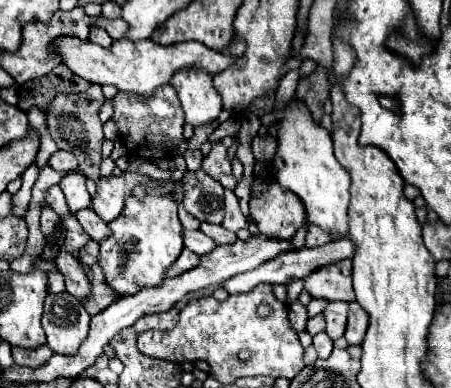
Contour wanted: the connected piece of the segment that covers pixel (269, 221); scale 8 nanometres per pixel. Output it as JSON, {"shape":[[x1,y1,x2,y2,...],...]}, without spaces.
{"shape":[[271,178,267,190,251,196,249,210,257,222,257,234,277,240,291,240,307,220,301,200,283,190,275,178]]}

